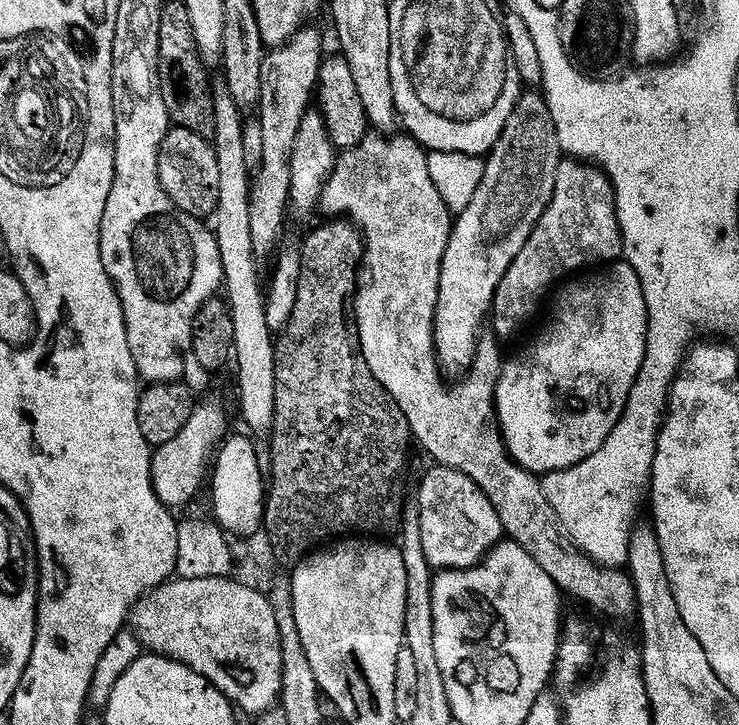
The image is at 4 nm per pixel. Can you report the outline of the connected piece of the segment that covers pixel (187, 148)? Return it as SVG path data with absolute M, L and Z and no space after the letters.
M169 127L158 150L158 182L178 210L197 218L208 217L218 201L218 158L213 145L194 130Z

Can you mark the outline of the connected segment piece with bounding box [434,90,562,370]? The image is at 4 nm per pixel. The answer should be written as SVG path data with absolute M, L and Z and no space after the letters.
M521 91L517 95L516 105L510 110L510 118L506 118L502 126L502 134L498 134L494 146L483 157L482 182L478 182L478 190L474 190L468 205L455 213L452 233L442 254L434 319L435 353L445 369L448 367L464 370L471 365L472 357L476 354L477 339L482 332L480 323L483 320L485 323L498 282L506 274L510 262L514 262L518 250L522 250L526 238L530 238L538 218L548 208L554 190L556 167L562 159L554 118L539 91L524 91L528 92Z

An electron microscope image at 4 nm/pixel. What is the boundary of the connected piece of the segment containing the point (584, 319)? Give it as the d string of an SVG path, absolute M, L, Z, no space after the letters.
M623 258L605 268L608 269L597 276L569 279L556 296L556 313L545 326L540 341L525 350L520 364L509 358L503 361L495 384L496 421L500 423L508 455L527 472L543 474L568 468L598 450L606 434L614 430L626 406L630 386L634 386L634 378L642 366L648 311L640 279Z

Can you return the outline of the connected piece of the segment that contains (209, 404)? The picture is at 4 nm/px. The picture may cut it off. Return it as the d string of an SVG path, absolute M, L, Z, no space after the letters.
M216 398L199 399L190 417L186 420L181 430L174 434L168 442L157 445L152 451L151 458L151 485L154 486L154 492L162 503L169 508L182 506L188 503L198 492L203 480L205 483L210 457L213 455L217 445L227 433L226 414L221 402Z

